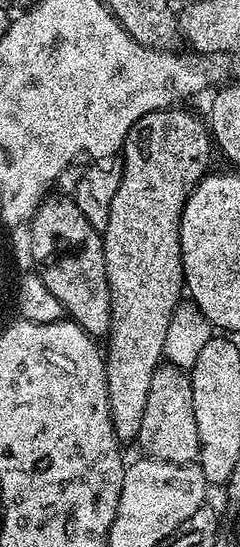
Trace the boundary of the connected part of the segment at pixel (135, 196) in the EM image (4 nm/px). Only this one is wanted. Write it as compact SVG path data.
M174 106L158 109L157 111L145 114L132 129L123 142L121 159L123 161L123 173L121 174L121 186L117 186L117 194L113 197L113 206L109 206L109 222L102 232L103 257L105 258L105 274L107 285L111 295L111 329L105 337L105 367L107 370L107 401L109 402L109 414L113 422L115 437L120 442L138 441L141 434L141 421L145 418L145 398L149 398L149 382L153 382L153 374L161 367L163 360L163 347L165 346L165 333L169 330L169 322L173 318L173 310L184 299L185 285L183 283L183 263L181 262L181 242L179 241L179 223L181 214L185 210L185 202L189 194L208 175L211 164L211 152L213 153L213 141L208 125L202 119L199 120L191 112L186 112L183 106Z

